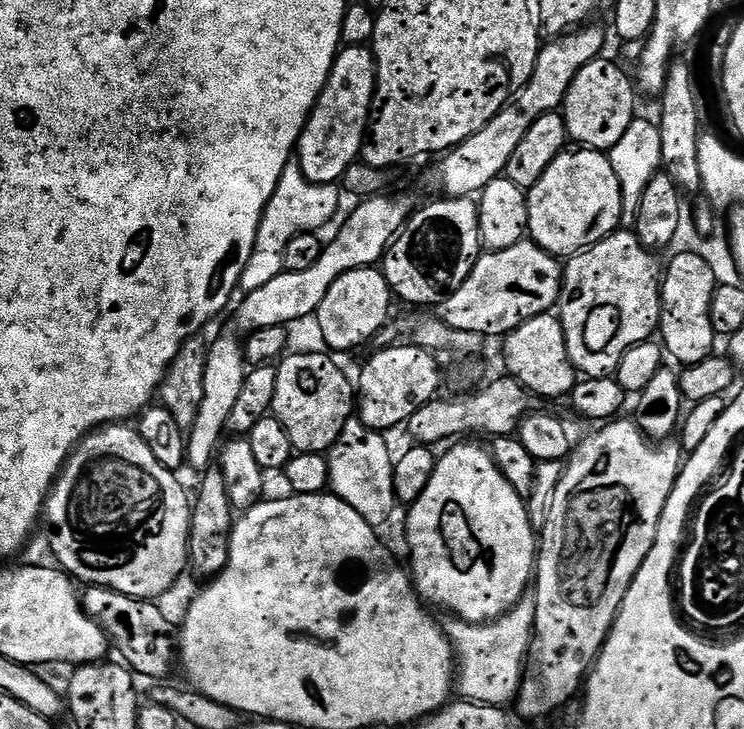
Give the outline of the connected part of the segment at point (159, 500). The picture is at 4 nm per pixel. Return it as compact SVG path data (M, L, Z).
M127 423L106 424L94 432L88 433L79 444L72 450L71 456L64 462L64 467L60 470L60 475L56 477L56 483L48 491L48 499L44 501L44 511L42 513L42 524L48 527L48 544L52 547L52 552L56 555L55 563L63 571L77 581L85 580L83 583L97 588L109 588L118 594L133 596L136 600L155 601L156 596L164 596L176 584L176 579L183 572L186 572L188 563L188 535L192 525L192 504L190 496L184 493L182 485L176 481L177 473L173 469L162 466L158 458L154 458L154 453L150 451L150 446L142 442L139 431Z

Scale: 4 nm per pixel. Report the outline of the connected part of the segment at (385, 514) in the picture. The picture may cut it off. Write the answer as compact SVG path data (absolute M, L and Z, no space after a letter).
M353 418L346 422L342 434L334 442L334 446L329 448L326 455L328 458L328 488L331 495L337 496L346 506L354 506L362 518L371 528L383 529L383 524L392 516L392 511L398 508L396 491L394 490L394 452L388 449L385 437L381 433L375 432L373 428L367 428L359 418Z

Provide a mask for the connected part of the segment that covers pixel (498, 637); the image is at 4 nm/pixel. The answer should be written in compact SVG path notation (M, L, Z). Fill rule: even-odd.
M525 594L509 612L487 624L471 624L455 618L443 621L444 635L451 642L454 653L454 684L463 699L497 706L508 706L515 701L520 679L524 676L535 621L536 598L532 594Z

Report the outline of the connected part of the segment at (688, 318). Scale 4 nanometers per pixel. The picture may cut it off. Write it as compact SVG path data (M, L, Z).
M678 253L671 257L668 268L663 269L660 281L660 326L658 329L659 339L662 347L669 357L672 356L680 363L680 366L697 364L713 355L712 348L718 343L718 337L714 326L710 322L710 302L714 298L714 290L718 287L714 270L711 269L710 262L705 258L700 258L697 253Z

